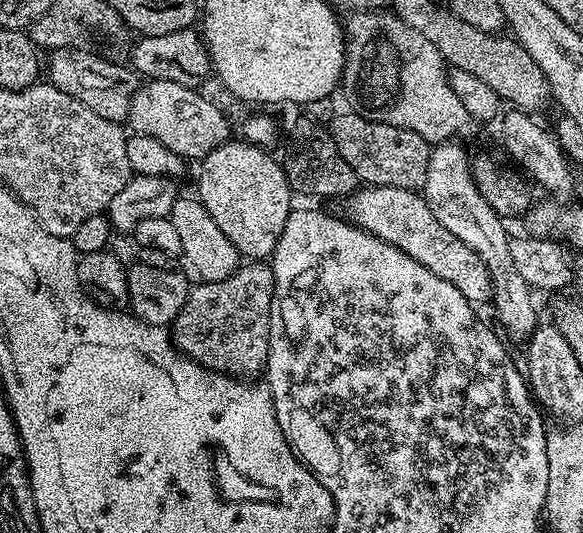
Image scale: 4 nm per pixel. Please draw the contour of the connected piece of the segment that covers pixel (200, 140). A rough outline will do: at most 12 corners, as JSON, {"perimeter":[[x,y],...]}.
{"perimeter":[[151,79],[128,127],[186,161],[231,138],[226,115],[194,87]]}

